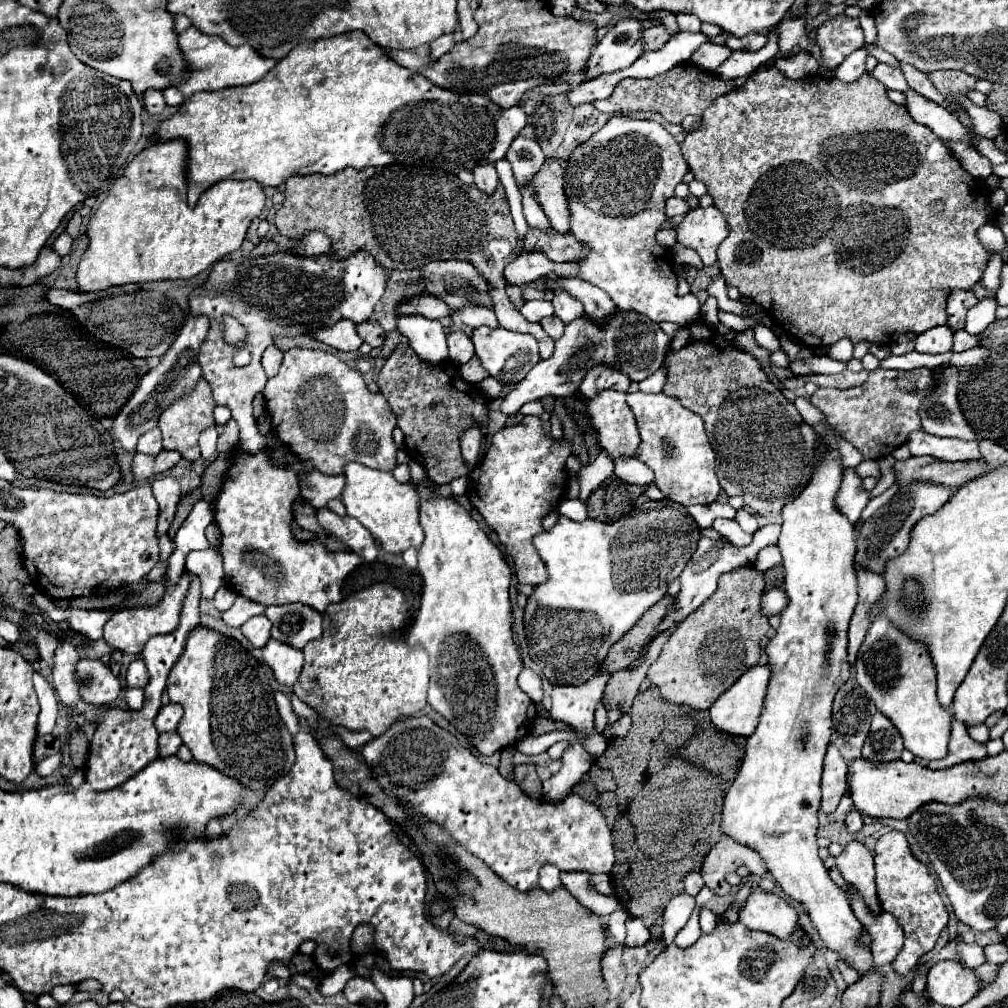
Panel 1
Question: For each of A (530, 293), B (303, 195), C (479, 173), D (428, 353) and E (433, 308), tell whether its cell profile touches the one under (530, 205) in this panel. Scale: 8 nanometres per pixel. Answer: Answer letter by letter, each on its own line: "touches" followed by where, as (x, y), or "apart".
A: apart
B: touches (540, 228)
C: apart
D: apart
E: apart

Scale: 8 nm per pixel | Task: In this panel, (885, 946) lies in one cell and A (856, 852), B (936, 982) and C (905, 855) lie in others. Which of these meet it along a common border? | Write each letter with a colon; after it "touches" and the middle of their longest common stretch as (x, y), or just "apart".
A: touches (863, 901)
B: apart
C: touches (902, 931)

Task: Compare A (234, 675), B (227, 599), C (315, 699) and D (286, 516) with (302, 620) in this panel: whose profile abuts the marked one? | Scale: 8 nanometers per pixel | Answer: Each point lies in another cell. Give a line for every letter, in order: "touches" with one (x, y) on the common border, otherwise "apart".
A: apart
B: apart
C: touches (321, 633)
D: touches (296, 602)

